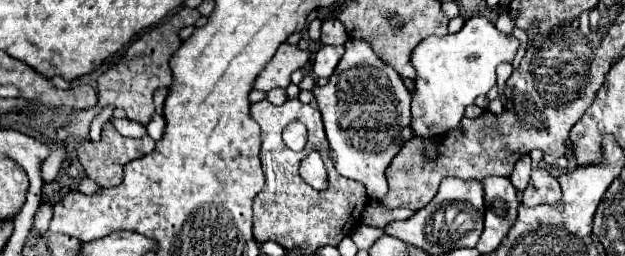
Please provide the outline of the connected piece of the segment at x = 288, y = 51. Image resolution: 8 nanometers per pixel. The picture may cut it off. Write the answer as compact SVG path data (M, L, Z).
M282 43L274 57L266 63L264 71L254 81L254 89L258 91L270 91L274 87L286 89L290 85L290 75L296 69L302 69L310 59L310 51L298 49L298 45Z

